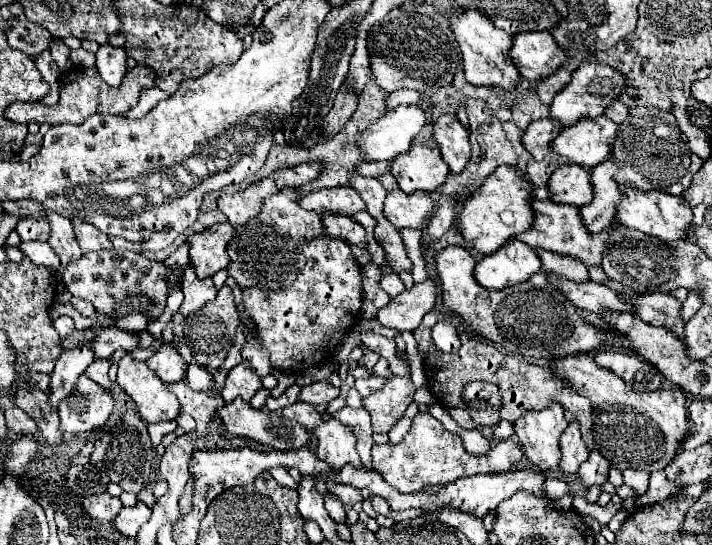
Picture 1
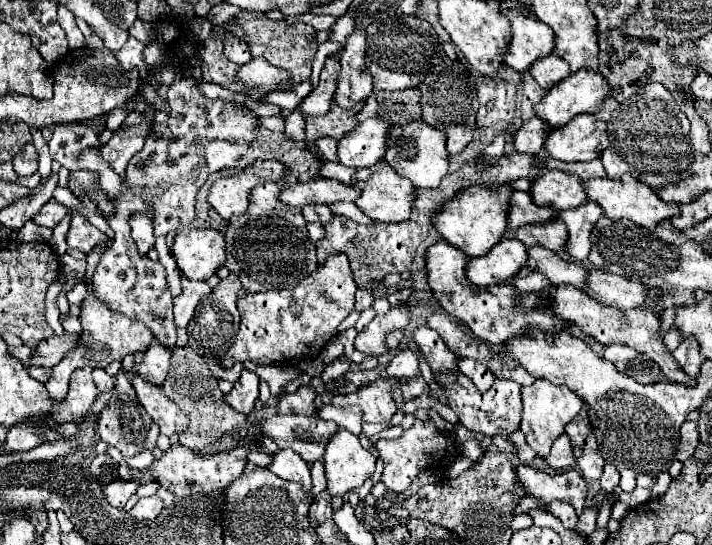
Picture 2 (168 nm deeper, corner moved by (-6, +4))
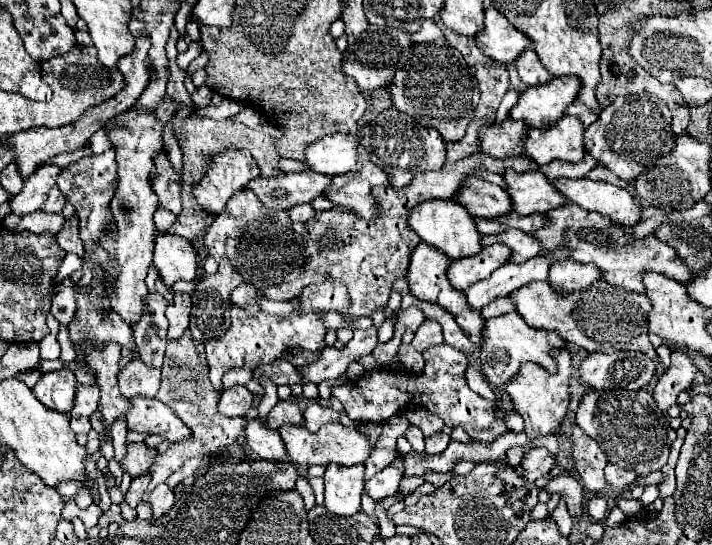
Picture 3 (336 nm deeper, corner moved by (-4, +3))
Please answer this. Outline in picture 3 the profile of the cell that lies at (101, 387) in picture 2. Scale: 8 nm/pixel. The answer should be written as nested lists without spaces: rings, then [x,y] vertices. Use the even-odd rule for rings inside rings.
[[[93,384],[93,386],[77,386],[77,400],[75,400],[71,416],[75,416],[75,418],[91,416],[97,410],[99,396],[101,396],[101,390],[99,390],[97,384]]]

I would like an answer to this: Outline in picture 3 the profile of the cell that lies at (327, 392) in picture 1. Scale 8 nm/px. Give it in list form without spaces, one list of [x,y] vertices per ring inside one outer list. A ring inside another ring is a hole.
[[[295,398],[277,402],[273,406],[273,410],[269,412],[269,416],[267,416],[267,424],[273,430],[279,430],[281,424],[285,424],[285,422],[291,422],[291,424],[303,424],[305,422],[303,420],[303,412],[301,412],[299,404],[295,402]]]

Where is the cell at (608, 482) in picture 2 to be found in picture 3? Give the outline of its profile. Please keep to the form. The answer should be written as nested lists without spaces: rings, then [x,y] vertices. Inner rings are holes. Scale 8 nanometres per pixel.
[[[607,464],[605,466],[605,480],[607,480],[607,486],[613,488],[615,492],[627,488],[631,482],[635,482],[637,474],[633,470],[621,470],[619,466],[615,464]]]

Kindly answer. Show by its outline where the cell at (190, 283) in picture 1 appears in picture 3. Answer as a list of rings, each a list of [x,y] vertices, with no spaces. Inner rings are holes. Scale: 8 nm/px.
[[[177,292],[173,302],[167,306],[167,320],[169,320],[169,338],[179,338],[189,326],[189,312],[191,312],[191,294]]]

